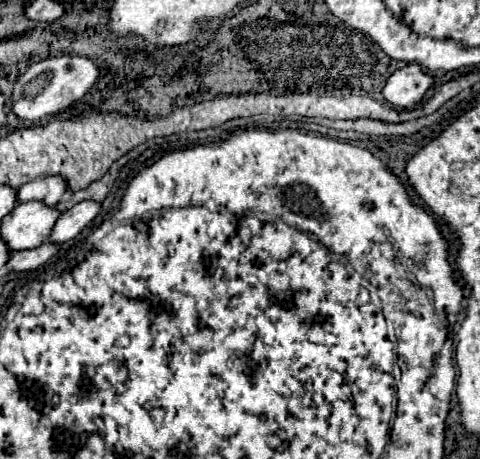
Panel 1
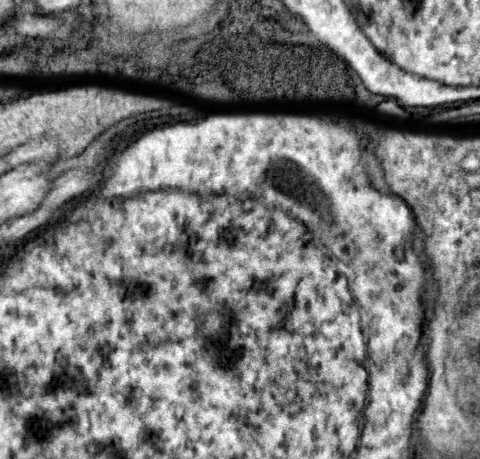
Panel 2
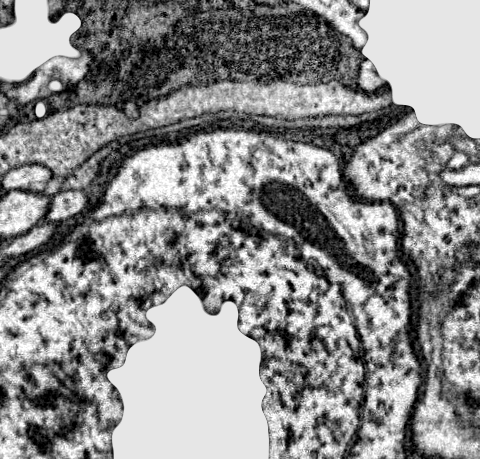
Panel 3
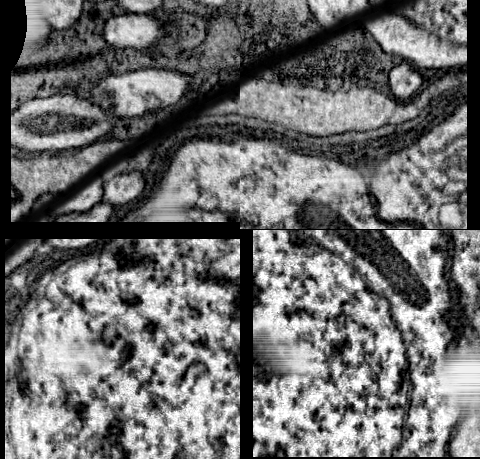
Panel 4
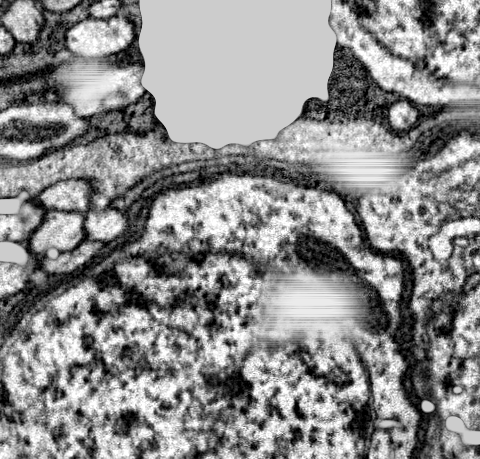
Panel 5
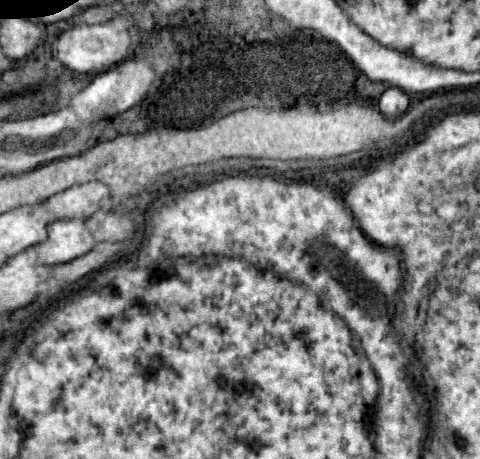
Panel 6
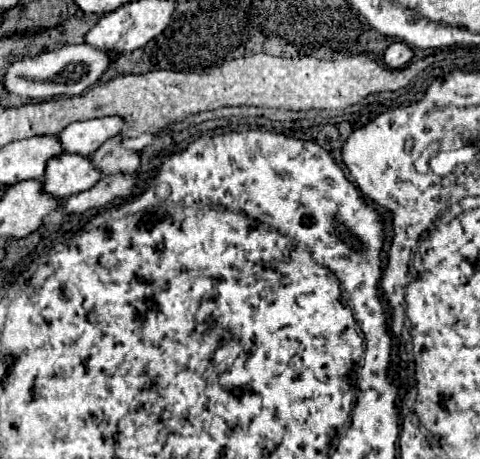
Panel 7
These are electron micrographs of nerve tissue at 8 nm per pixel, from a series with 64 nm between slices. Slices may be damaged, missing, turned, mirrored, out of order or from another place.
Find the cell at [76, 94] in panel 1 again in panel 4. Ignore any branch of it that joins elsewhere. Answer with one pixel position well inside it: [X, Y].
[133, 95]

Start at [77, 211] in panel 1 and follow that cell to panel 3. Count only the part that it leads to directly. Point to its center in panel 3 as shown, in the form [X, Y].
[65, 205]

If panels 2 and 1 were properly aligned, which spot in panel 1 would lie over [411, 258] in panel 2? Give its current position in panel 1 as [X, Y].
[433, 267]

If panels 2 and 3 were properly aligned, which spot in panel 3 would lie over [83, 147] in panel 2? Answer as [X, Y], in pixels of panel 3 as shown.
[69, 172]

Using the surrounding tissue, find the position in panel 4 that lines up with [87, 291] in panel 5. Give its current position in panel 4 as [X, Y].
[108, 266]

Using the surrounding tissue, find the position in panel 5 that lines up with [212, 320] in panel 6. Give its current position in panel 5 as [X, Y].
[208, 318]

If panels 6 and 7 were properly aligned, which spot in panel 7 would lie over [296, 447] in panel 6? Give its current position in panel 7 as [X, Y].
[280, 397]

